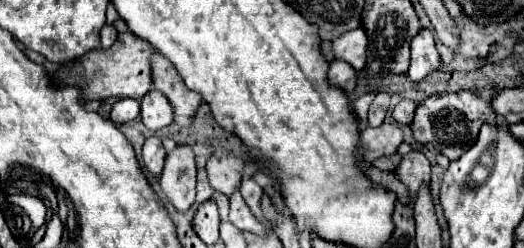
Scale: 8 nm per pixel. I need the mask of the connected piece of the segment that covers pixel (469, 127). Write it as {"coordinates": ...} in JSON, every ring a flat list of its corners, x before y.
{"coordinates":[[460,91,460,93,432,95,424,103,420,103,410,129,416,143,428,147,432,153,442,153,450,161,456,161,462,153,466,153,474,145,480,127,484,123,494,123,494,121,496,113,490,105,490,99,486,99,480,93]]}

